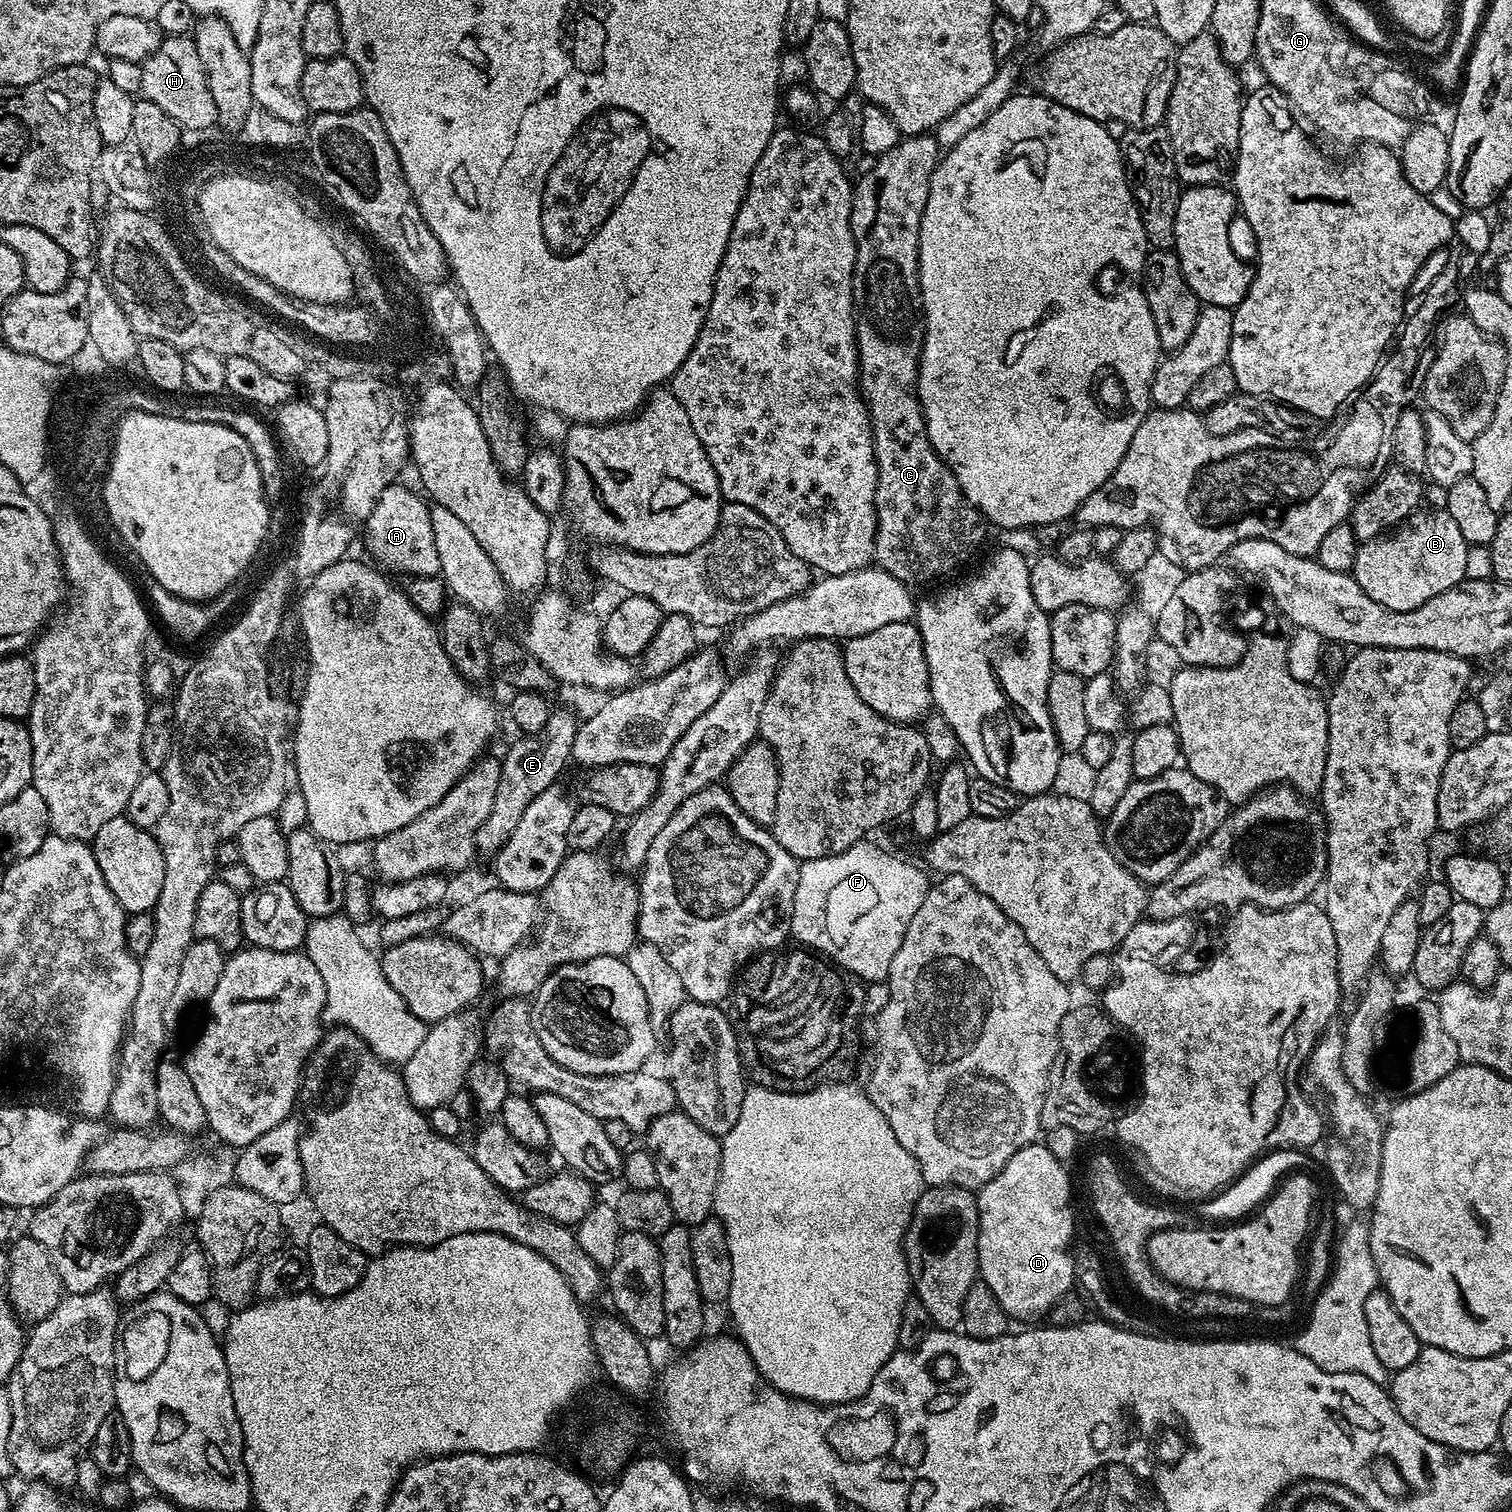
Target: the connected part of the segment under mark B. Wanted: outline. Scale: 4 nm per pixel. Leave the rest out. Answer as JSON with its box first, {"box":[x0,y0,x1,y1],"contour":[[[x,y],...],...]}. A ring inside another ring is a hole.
{"box":[1351,510,1469,611],"contour":[[[1418,510],[1395,530],[1377,536],[1374,540],[1363,541],[1357,547],[1351,576],[1379,605],[1389,607],[1392,611],[1414,610],[1435,595],[1459,586],[1466,579],[1466,554],[1469,547],[1466,538],[1462,538],[1458,523],[1446,510]]]}

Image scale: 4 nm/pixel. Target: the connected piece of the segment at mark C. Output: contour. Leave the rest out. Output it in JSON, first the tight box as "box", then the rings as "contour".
{"box":[850,134,986,586],"contour":[[[932,134],[923,136],[904,136],[897,142],[895,147],[877,157],[877,165],[870,174],[859,177],[852,189],[852,213],[850,214],[850,226],[852,237],[856,243],[856,269],[852,275],[852,303],[856,317],[856,353],[860,363],[860,394],[864,397],[864,403],[868,406],[868,417],[872,420],[872,441],[874,442],[874,454],[876,455],[876,469],[878,470],[878,482],[876,483],[876,554],[875,563],[886,574],[898,578],[903,584],[915,586],[915,584],[928,584],[939,576],[948,576],[959,564],[964,564],[980,548],[984,540],[984,528],[986,521],[984,515],[964,497],[963,490],[958,486],[954,474],[946,466],[946,462],[940,460],[940,456],[934,450],[934,446],[928,437],[926,422],[924,421],[924,407],[920,405],[920,399],[916,393],[916,379],[920,369],[920,349],[924,347],[924,321],[920,306],[920,227],[922,226],[922,214],[926,210],[926,202],[930,194],[930,182],[936,169],[936,165],[942,155],[942,149],[936,143],[936,137]]]}

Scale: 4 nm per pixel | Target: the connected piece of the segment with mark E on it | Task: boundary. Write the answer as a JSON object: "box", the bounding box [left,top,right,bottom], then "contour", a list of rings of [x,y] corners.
{"box":[476,708,578,854],"contour":[[[560,708],[552,710],[549,714],[545,728],[541,732],[532,735],[521,735],[521,740],[516,740],[508,748],[508,753],[500,760],[501,781],[498,782],[497,797],[494,798],[494,806],[486,817],[481,828],[477,830],[476,850],[477,853],[495,854],[514,834],[518,827],[518,821],[522,818],[526,806],[542,794],[542,790],[553,787],[556,780],[564,772],[564,767],[572,760],[572,747],[578,727],[578,719],[572,712]]]}

